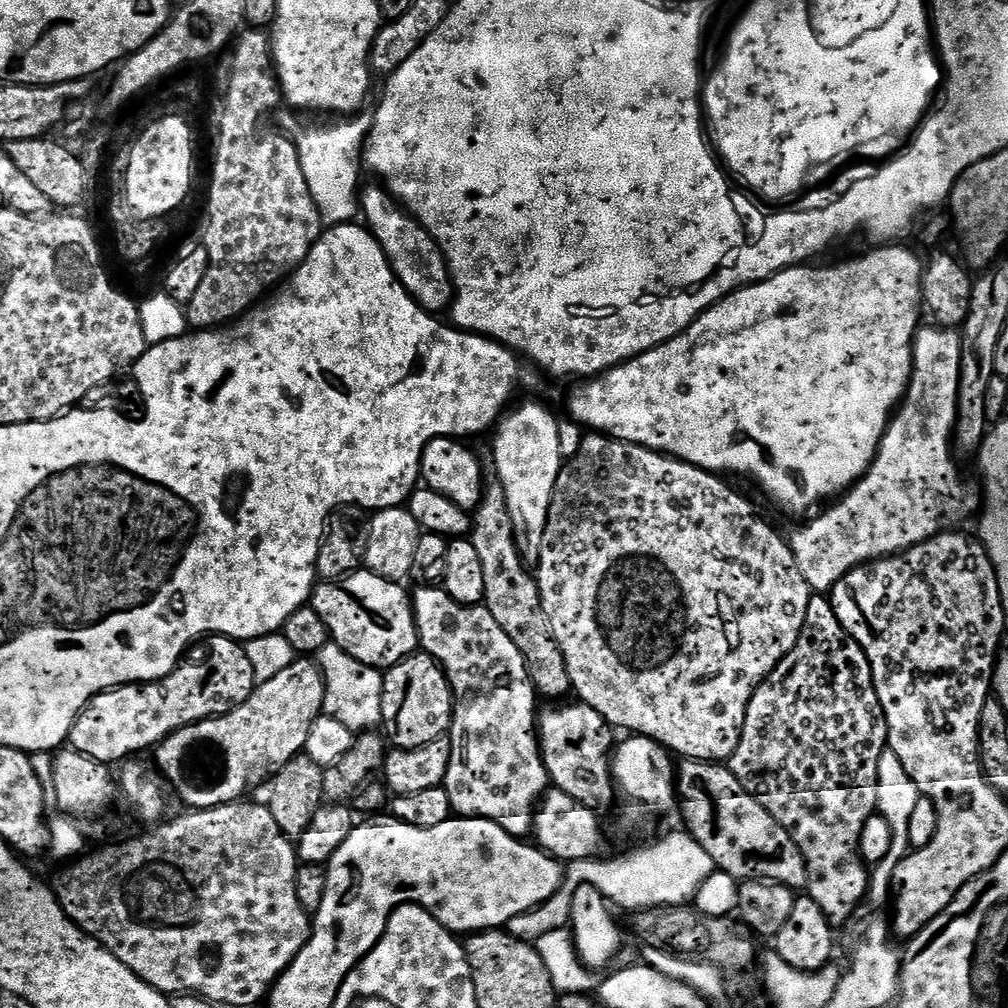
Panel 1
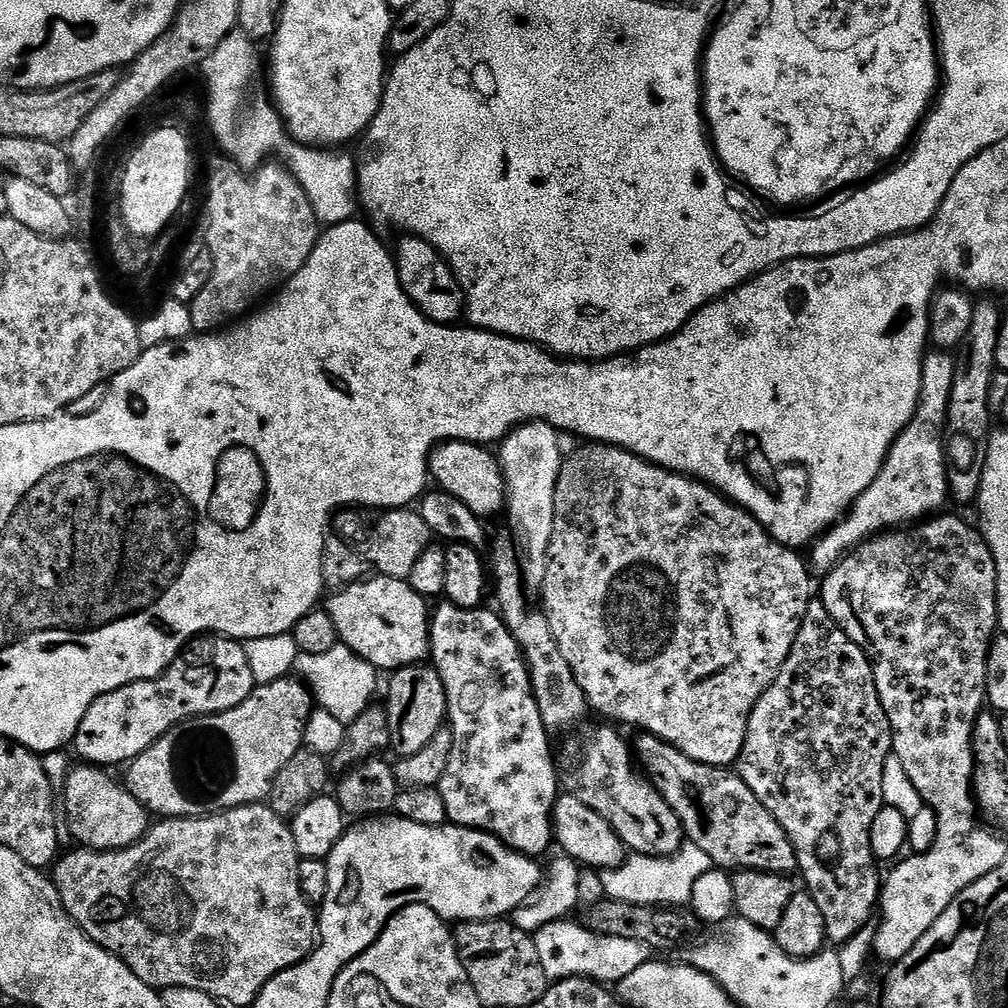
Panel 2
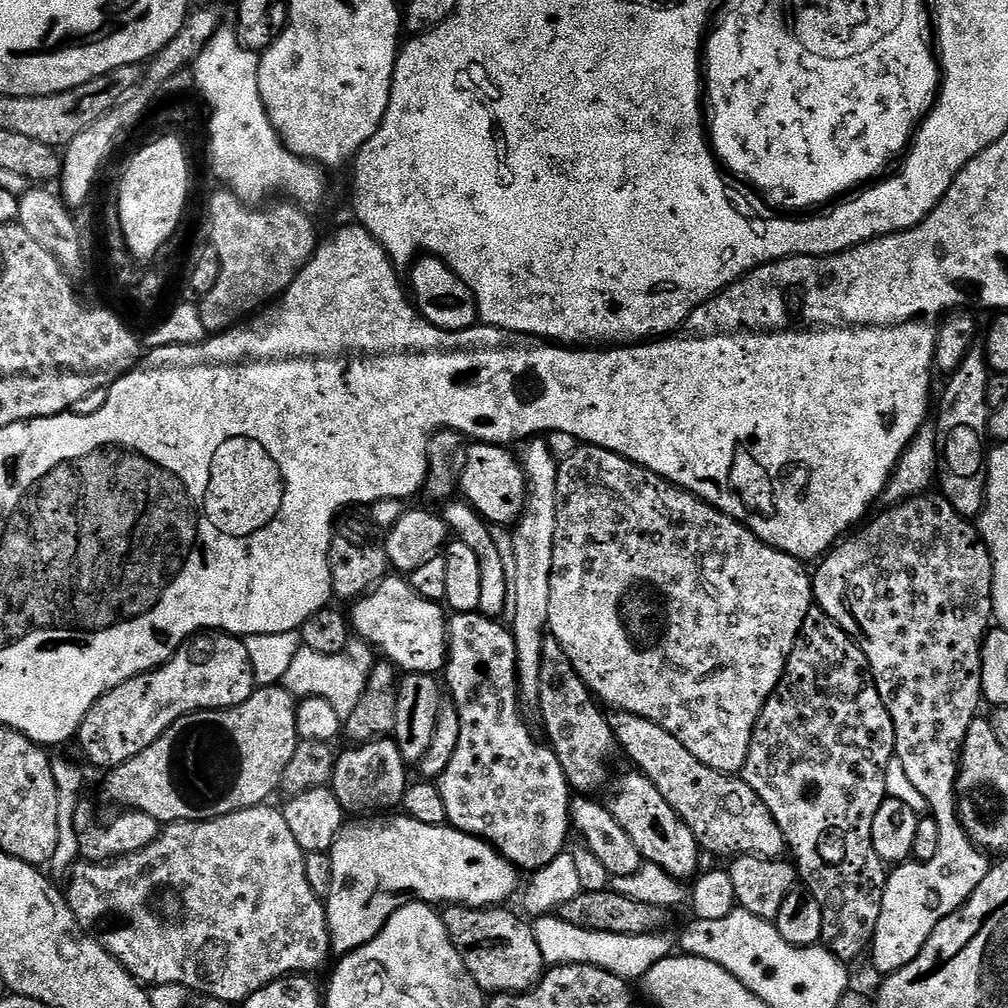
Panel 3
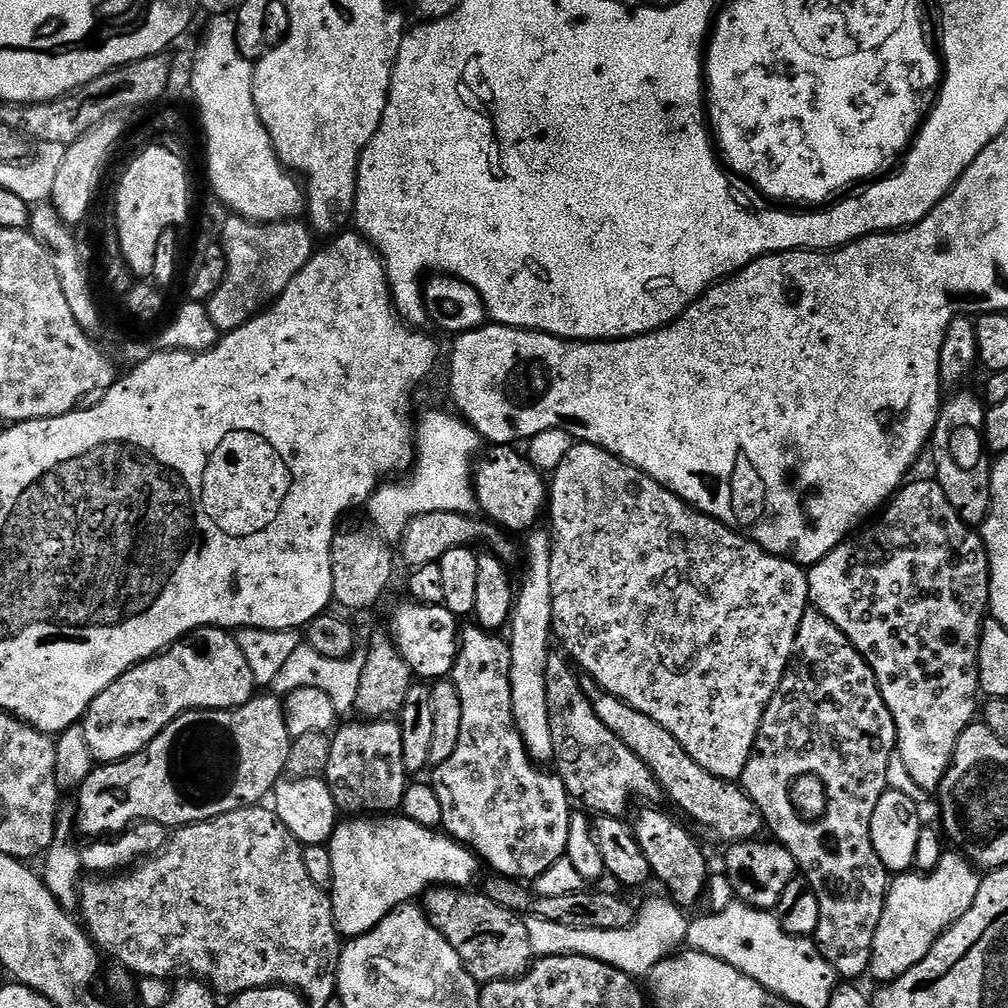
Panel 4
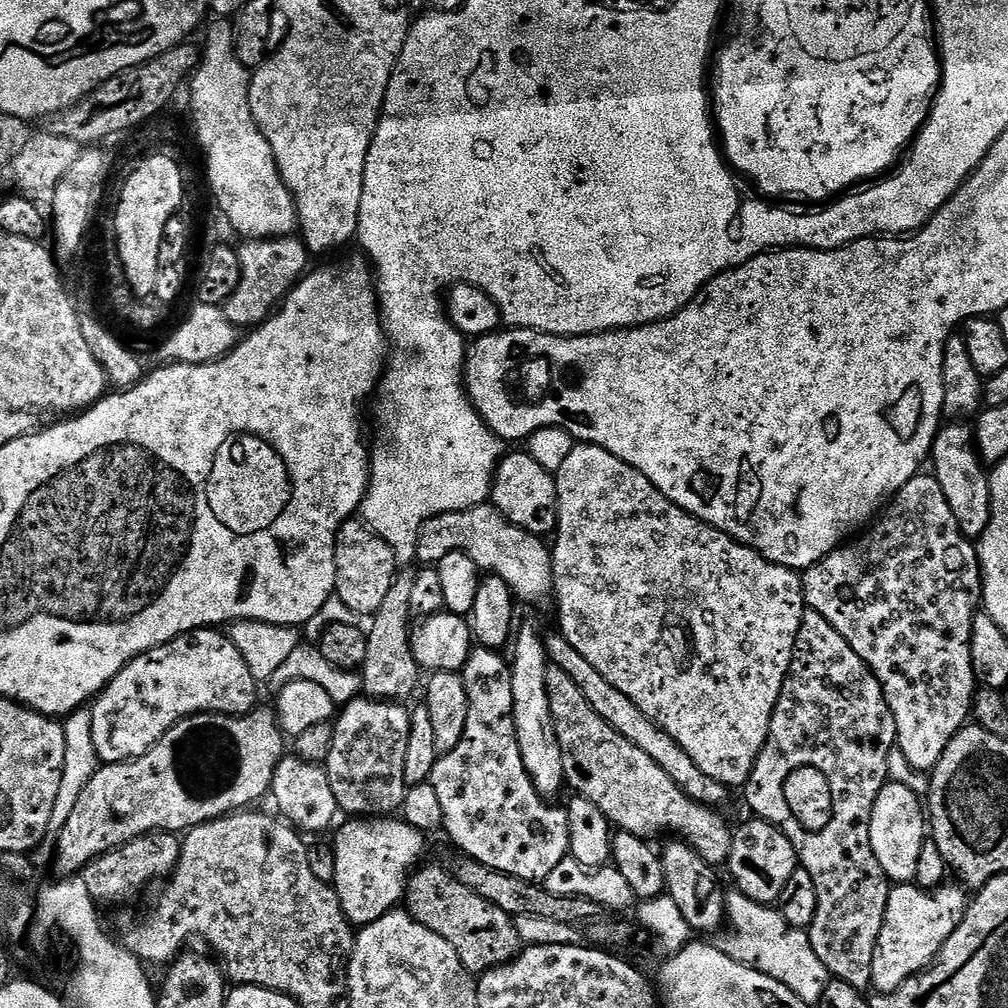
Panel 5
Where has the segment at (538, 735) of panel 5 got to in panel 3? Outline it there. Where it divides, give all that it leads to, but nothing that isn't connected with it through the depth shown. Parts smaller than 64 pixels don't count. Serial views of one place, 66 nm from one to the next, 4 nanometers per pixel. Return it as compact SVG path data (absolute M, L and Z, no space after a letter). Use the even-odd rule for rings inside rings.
M532 438L519 453L520 466L528 480L528 500L524 512L516 521L512 532L512 556L514 571L510 576L510 631L516 647L516 681L520 684L519 697L525 705L539 705L542 654L550 618L550 574L554 566L554 530L558 530L558 506L556 505L556 469L558 457L548 445L547 439Z

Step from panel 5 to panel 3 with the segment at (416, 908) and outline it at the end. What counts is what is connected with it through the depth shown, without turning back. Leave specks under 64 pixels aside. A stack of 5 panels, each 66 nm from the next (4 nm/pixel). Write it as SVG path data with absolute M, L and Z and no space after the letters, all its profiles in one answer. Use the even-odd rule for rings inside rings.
M448 906L443 909L442 915L444 925L454 942L454 946L460 952L462 962L478 982L478 986L486 994L519 994L529 992L541 980L546 971L546 965L542 958L542 950L538 950L538 938L534 938L532 924L527 919L515 916L507 912L507 907L486 907L486 908L462 908L459 906Z

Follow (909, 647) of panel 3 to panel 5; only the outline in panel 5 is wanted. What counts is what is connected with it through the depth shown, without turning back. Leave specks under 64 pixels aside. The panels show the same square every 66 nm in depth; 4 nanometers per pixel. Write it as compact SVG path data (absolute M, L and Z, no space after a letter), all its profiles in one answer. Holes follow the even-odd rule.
M916 475L892 497L883 513L884 520L877 519L859 538L834 549L829 556L819 560L813 568L807 569L802 579L805 605L811 611L822 614L822 618L826 618L826 622L830 622L830 626L834 626L834 630L838 630L838 634L842 634L842 638L850 642L854 654L858 654L858 658L862 658L862 662L866 662L866 666L876 675L884 691L886 702L894 714L898 747L902 750L902 754L906 754L906 760L910 762L910 766L914 766L914 770L928 774L942 758L946 746L950 746L954 734L958 734L960 729L969 723L972 716L972 697L975 696L978 685L970 658L970 634L972 623L982 604L984 577L980 574L977 545L962 534L958 526L958 518L954 518L954 510L950 510L950 502L946 502L946 494L942 494L942 486L936 481L935 475L924 475ZM915 882L889 887L886 918L882 922L882 934L878 934L878 946L874 950L872 988L877 993L898 990L902 982L924 972L936 961L936 955L962 922L970 903L969 893L963 887L951 883L931 890L921 888Z

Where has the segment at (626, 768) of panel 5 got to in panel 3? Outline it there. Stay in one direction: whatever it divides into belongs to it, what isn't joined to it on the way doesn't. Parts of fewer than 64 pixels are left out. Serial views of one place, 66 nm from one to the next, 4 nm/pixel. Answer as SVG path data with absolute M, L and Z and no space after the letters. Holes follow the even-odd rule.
M545 639L538 711L544 715L547 743L558 762L562 762L569 789L580 794L596 794L592 792L598 791L604 783L604 787L609 783L608 763L612 755L618 752L616 739L608 725L608 716L600 713L599 707L601 705L588 691L588 687L580 681L570 658L566 658L566 650L562 650L557 640Z

